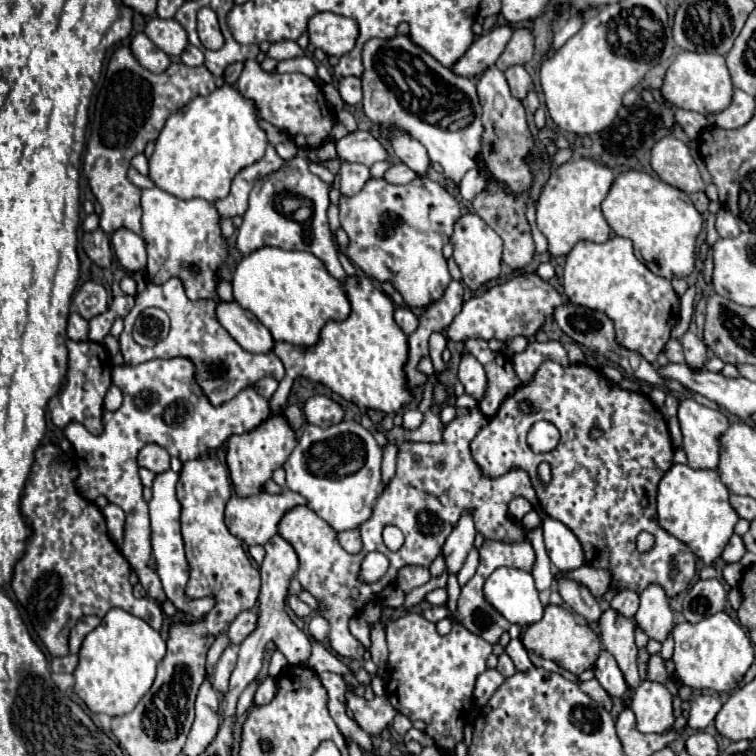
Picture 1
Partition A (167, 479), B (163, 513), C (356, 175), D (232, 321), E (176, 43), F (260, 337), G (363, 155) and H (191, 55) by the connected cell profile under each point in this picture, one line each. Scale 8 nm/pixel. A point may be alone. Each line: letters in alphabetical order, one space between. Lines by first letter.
A B
C
D F
E
G
H

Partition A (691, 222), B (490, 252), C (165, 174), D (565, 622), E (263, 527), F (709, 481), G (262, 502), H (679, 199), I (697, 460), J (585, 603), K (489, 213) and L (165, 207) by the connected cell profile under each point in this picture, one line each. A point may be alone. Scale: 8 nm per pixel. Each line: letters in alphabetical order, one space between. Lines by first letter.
A H
B
C
D
E G
F
I
J
K
L

